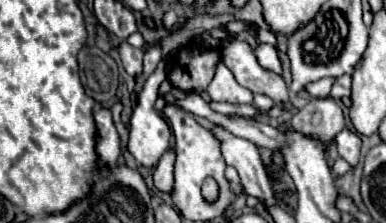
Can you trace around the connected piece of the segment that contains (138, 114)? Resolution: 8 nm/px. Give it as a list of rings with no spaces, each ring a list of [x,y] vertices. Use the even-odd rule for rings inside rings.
[[[160,62],[156,66],[156,70],[152,72],[152,76],[144,82],[144,88],[138,96],[138,102],[136,102],[136,108],[132,112],[132,118],[130,118],[130,138],[128,138],[128,152],[136,158],[138,164],[146,166],[146,168],[154,168],[160,160],[160,156],[168,150],[170,146],[170,126],[168,122],[154,110],[154,102],[156,102],[156,96],[158,96],[158,86],[162,80],[166,80],[166,62]]]

